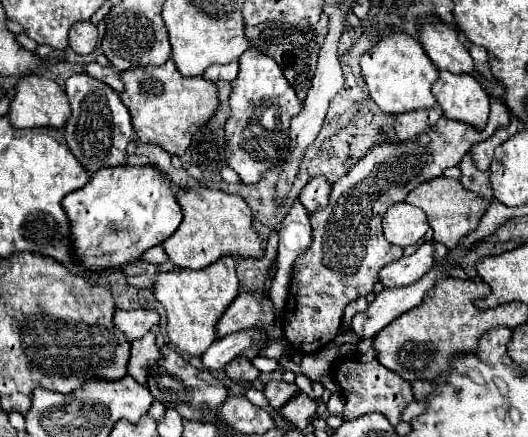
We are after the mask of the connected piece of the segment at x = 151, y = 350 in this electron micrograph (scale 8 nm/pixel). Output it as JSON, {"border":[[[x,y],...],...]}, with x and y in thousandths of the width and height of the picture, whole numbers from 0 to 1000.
{"border":[[[282,762],[271,776],[259,776],[248,785],[248,812],[244,812],[244,831],[241,831],[241,854],[259,872],[259,876],[278,876],[278,854],[282,840],[290,831],[290,822],[297,822],[301,794],[294,785],[294,767]]]}

